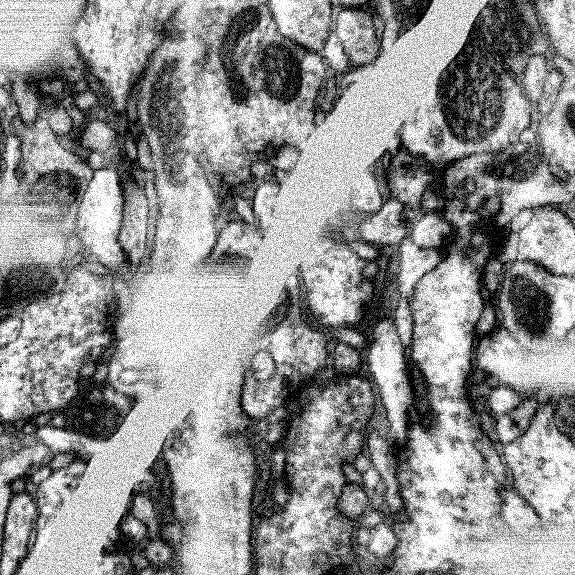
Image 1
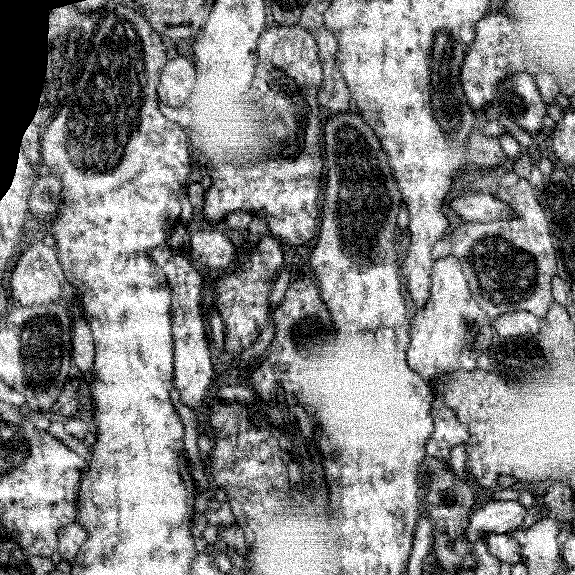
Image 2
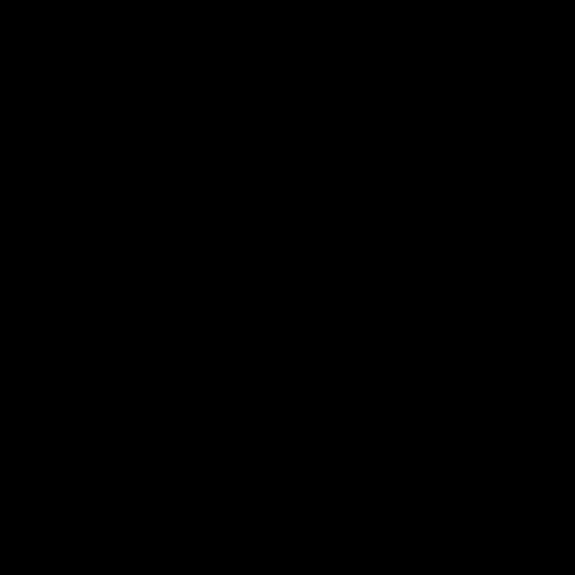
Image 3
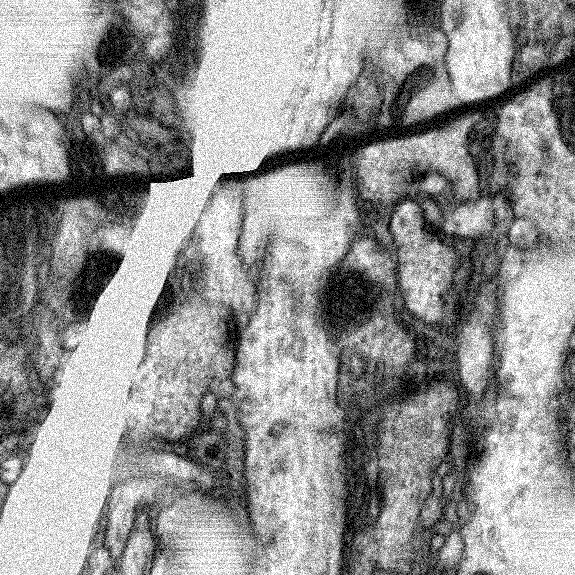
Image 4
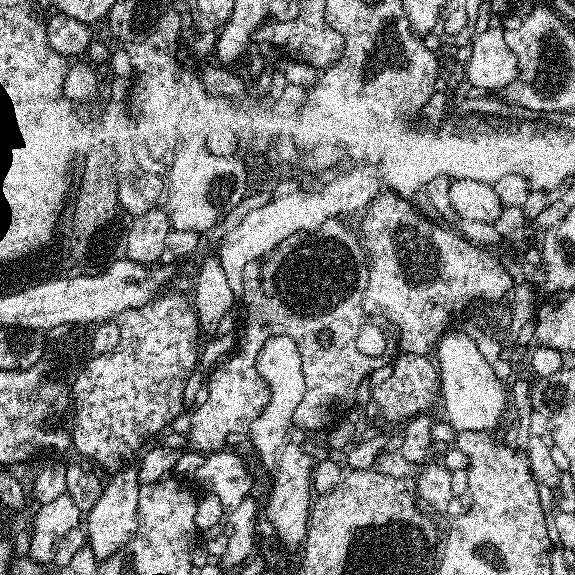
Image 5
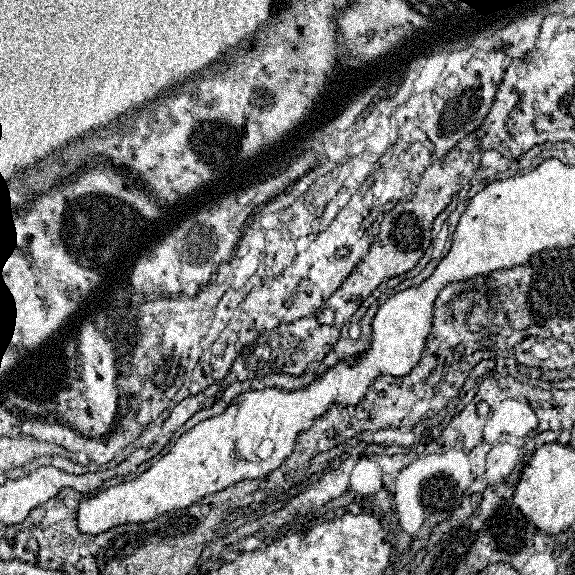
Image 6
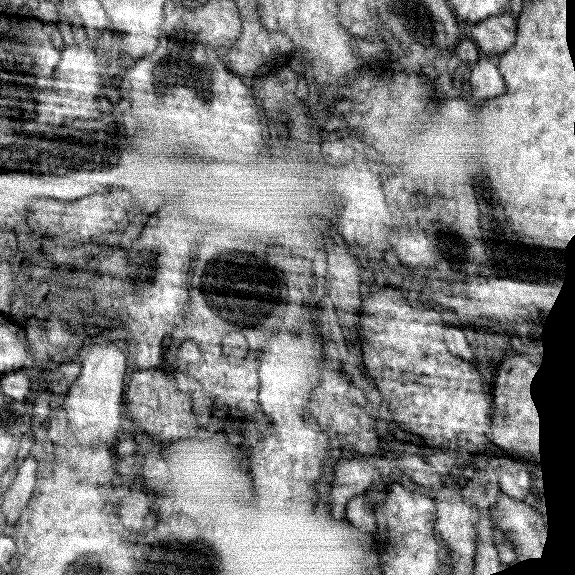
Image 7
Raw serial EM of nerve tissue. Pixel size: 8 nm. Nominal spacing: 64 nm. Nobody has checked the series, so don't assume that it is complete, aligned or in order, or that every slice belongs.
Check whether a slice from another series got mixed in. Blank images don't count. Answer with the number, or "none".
6

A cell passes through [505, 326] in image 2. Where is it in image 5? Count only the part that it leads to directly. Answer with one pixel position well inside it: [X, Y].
[146, 243]

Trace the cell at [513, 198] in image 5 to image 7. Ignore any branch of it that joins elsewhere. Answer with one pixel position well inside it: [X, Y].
[46, 218]

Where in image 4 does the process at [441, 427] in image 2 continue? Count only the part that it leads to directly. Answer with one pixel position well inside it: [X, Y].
[225, 389]

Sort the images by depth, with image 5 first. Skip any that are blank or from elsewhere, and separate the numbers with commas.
5, 7, 1, 4, 2

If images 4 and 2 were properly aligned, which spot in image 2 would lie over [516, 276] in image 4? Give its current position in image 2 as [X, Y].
[155, 299]

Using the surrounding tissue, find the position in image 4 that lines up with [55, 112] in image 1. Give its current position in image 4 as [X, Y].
[155, 154]

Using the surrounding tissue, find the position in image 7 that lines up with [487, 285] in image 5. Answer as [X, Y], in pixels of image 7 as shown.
[71, 304]

